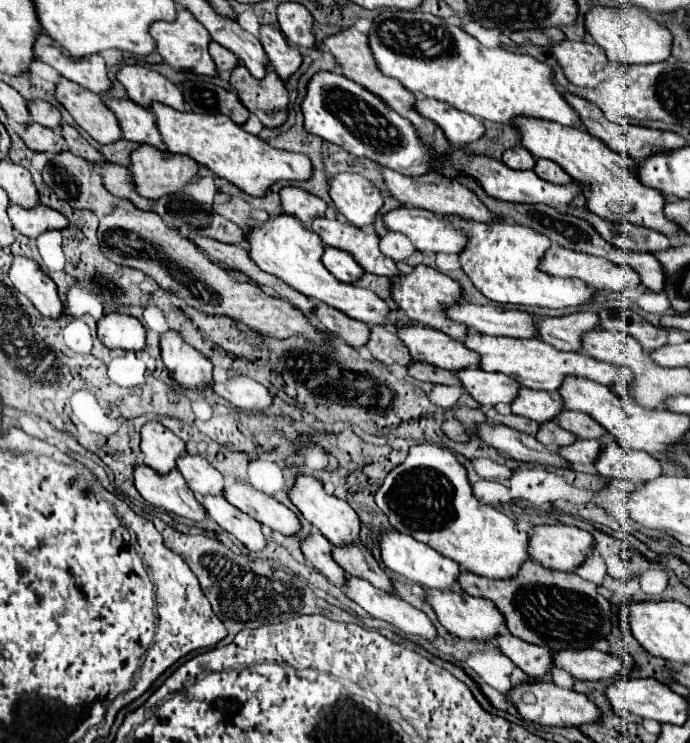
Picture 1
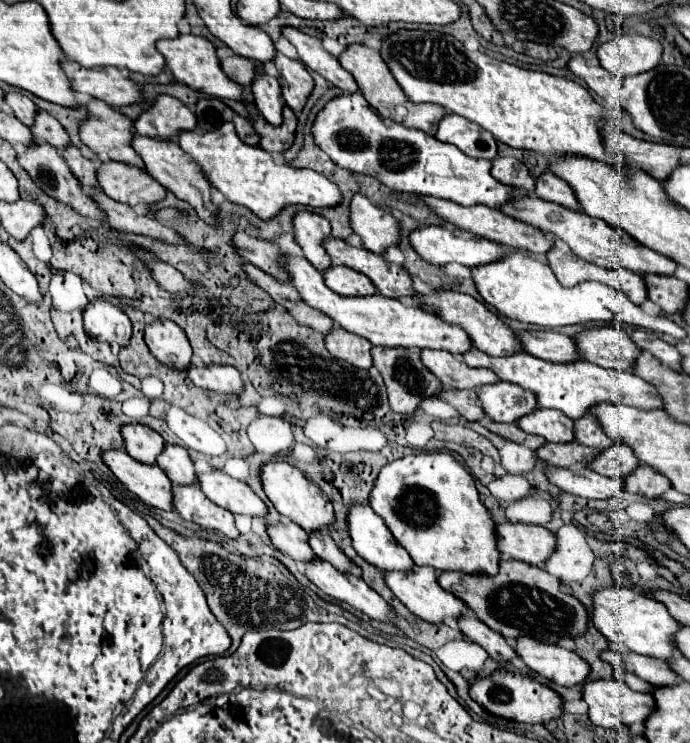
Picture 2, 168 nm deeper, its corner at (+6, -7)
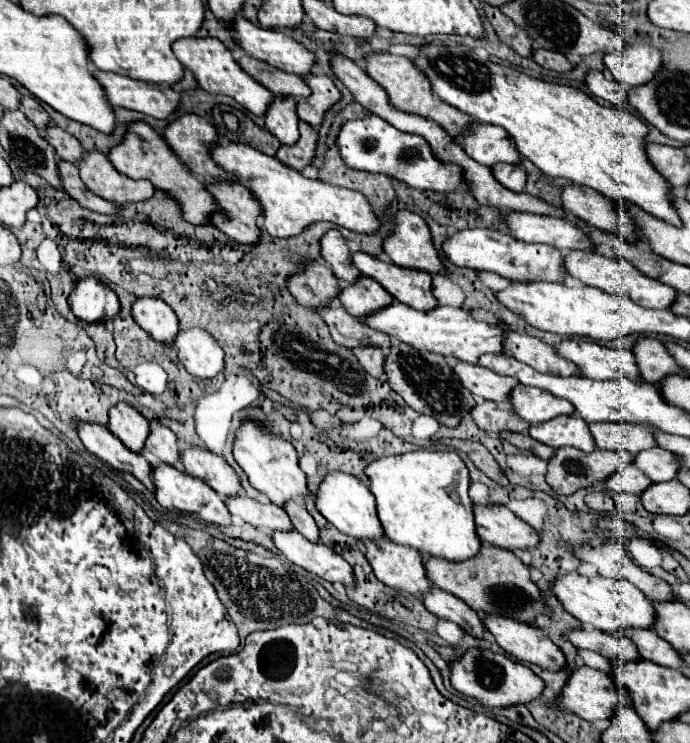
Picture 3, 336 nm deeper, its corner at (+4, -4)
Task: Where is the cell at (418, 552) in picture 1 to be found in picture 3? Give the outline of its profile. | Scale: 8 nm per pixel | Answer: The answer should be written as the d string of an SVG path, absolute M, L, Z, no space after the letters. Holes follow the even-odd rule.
M341 471L327 473L323 477L323 481L319 483L319 489L315 493L315 505L317 505L319 513L331 525L335 525L341 533L347 533L347 535L357 537L357 539L379 539L379 537L383 537L383 527L381 527L379 517L377 517L373 493L357 477L353 477L349 473L341 473Z

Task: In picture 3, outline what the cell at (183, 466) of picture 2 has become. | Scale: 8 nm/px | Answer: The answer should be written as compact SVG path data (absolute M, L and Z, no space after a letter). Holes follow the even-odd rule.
M151 423L151 431L145 441L145 449L149 449L163 463L177 465L177 461L179 461L177 437L169 427L165 427L161 423Z

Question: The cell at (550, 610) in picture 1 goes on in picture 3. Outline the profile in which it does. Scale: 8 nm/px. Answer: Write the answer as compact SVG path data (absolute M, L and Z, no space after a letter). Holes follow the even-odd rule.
M483 543L481 551L467 561L443 561L439 557L427 557L423 565L435 587L459 597L477 613L505 615L521 623L533 623L539 613L549 613L547 605L541 603L537 585L529 579L529 567L523 565L513 551Z

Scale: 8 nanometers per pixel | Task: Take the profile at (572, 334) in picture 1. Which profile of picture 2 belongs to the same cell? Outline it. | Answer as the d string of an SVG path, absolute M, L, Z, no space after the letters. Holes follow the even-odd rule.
M615 326L581 330L573 336L573 342L577 344L581 360L623 372L633 368L633 362L639 354L639 348L631 342L629 334Z

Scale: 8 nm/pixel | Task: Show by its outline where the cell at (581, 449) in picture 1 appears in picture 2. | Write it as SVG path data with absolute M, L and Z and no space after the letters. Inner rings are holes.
M615 444L603 452L599 452L589 464L587 468L609 476L609 478L625 478L627 474L633 472L633 468L639 464L639 460L633 456L631 448L627 448L627 444Z

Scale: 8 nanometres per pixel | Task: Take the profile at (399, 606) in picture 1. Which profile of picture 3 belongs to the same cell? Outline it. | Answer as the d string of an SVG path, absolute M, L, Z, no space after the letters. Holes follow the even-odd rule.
M273 531L275 547L295 565L307 569L309 573L341 585L353 585L351 565L339 557L331 547L323 543L307 541L297 531Z

